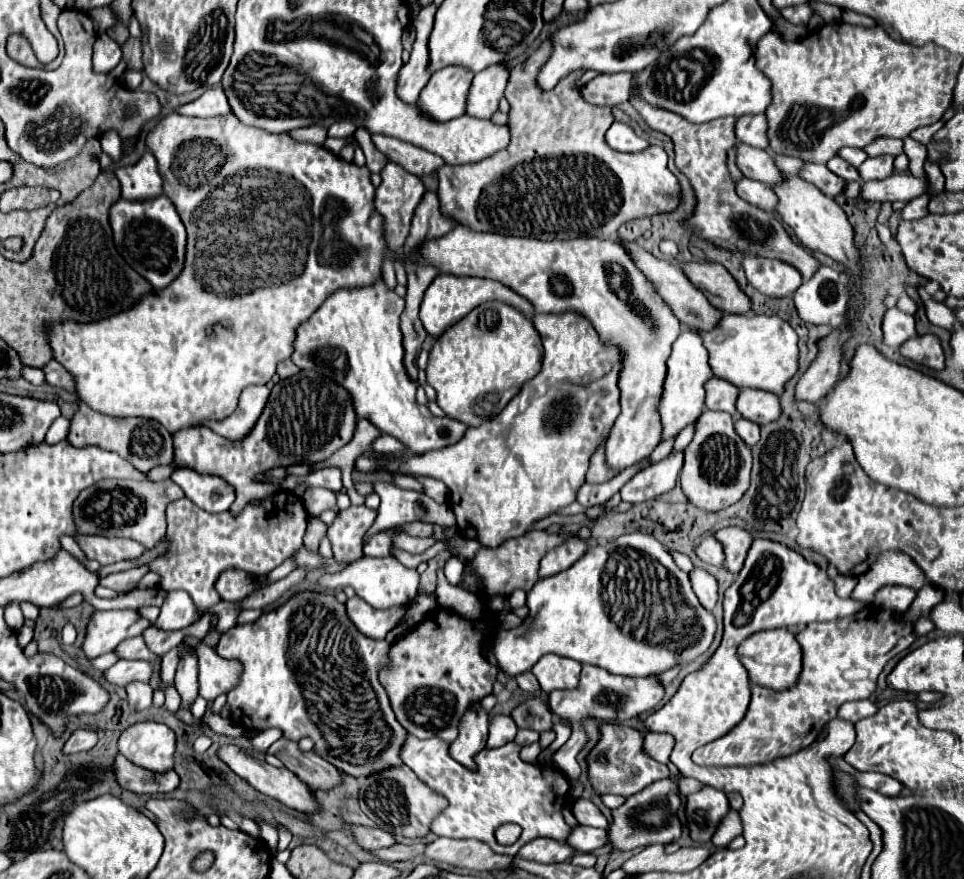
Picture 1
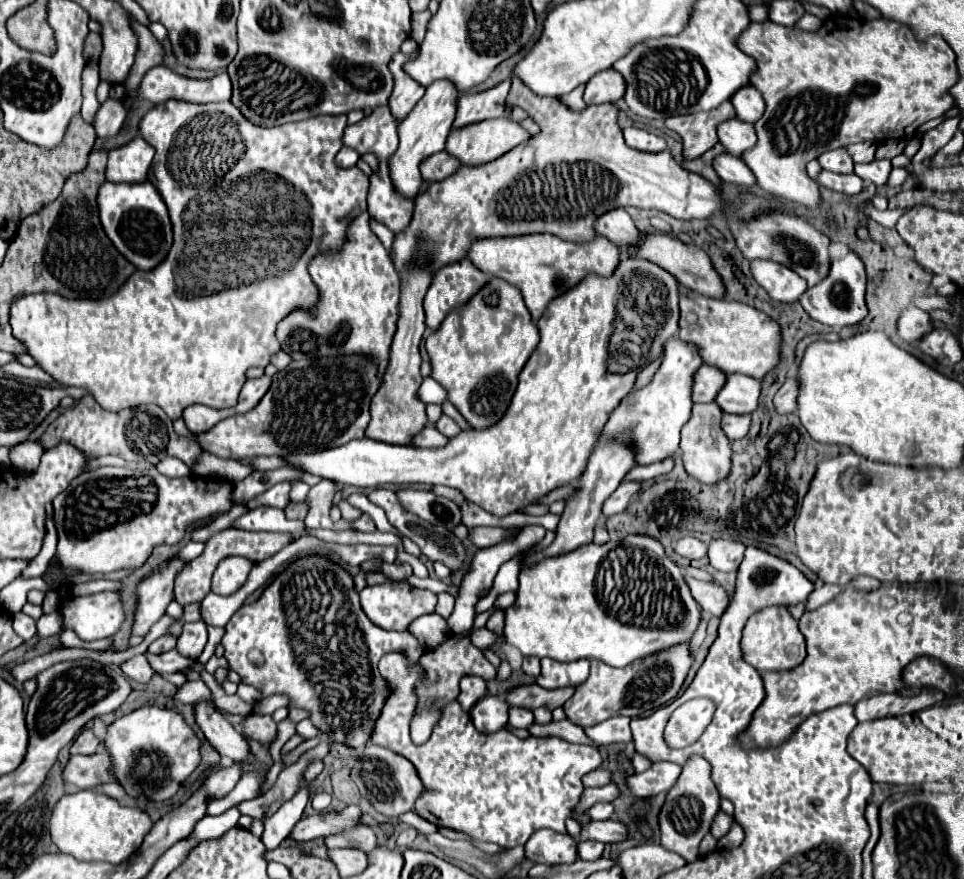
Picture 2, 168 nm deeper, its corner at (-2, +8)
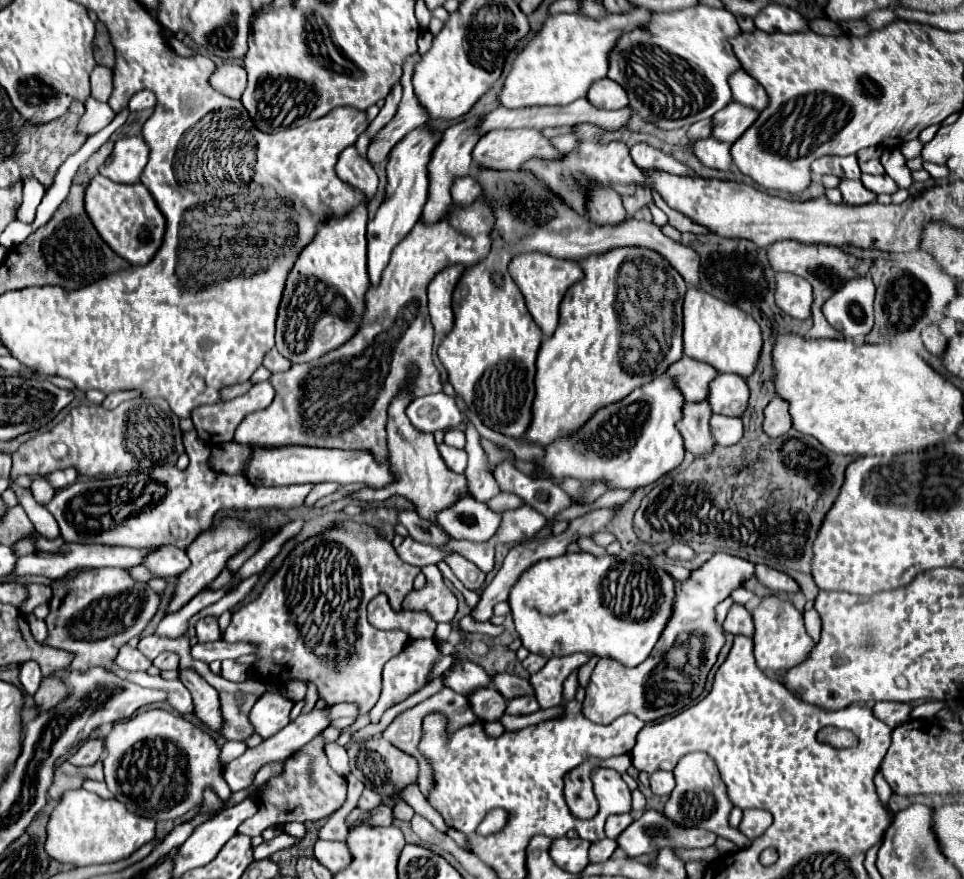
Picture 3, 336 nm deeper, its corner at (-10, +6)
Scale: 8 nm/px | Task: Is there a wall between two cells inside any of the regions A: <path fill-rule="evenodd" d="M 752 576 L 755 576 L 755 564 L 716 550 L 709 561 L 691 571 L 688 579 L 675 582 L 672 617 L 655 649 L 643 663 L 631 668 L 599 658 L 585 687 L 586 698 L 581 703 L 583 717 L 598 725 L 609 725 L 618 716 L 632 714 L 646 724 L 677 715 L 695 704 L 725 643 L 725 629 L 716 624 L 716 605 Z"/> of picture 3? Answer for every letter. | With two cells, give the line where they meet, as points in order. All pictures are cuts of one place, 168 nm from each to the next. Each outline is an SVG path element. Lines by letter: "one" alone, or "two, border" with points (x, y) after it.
A: one

